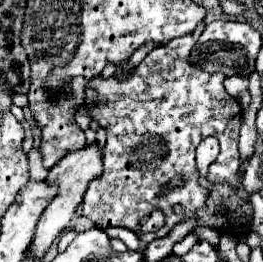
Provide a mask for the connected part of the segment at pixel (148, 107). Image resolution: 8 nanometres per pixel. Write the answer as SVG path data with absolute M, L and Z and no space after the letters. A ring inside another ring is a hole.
M192 32L154 48L136 66L134 74L124 80L104 80L98 76L88 82L84 106L92 120L106 128L108 134L104 146L104 174L90 184L82 202L82 214L98 228L122 226L136 232L140 240L150 242L154 234L142 234L138 222L154 208L162 210L166 216L166 224L156 232L156 236L164 236L178 220L188 218L202 208L210 194L198 182L200 176L194 150L206 136L214 136L220 142L220 154L210 164L206 178L214 184L238 184L238 132L242 124L242 108L236 98L226 94L222 74L206 74L190 64L190 52L198 38L200 34ZM176 174L186 176L184 186L168 188L168 182ZM174 204L184 208L184 216L172 212Z

